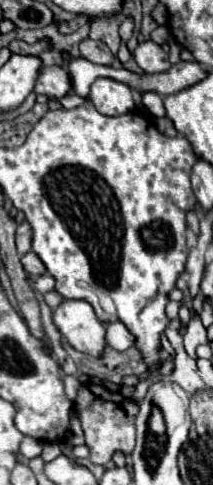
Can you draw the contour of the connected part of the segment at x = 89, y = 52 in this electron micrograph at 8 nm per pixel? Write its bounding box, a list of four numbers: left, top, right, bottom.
[80,39,114,65]

